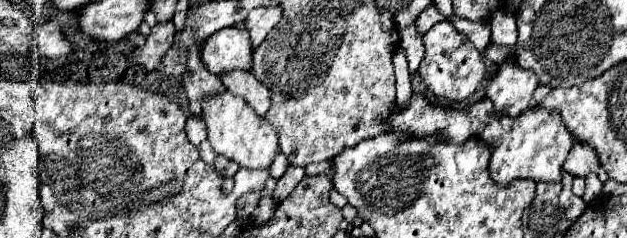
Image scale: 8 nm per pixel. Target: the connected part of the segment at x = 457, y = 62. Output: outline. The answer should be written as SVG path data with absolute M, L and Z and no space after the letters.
M449 21L433 25L431 31L425 33L423 41L425 57L419 65L419 75L427 89L435 93L435 97L439 97L441 101L465 101L469 95L473 95L479 83L485 79L485 65L475 45Z

